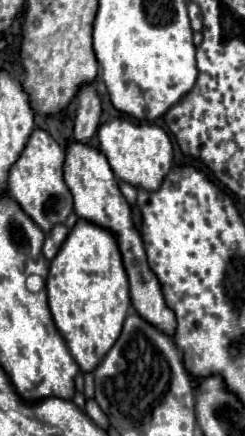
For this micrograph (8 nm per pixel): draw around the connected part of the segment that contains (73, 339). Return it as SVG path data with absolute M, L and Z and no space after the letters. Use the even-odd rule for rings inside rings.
M78 218L60 252L50 262L50 274L46 278L48 304L60 334L78 362L80 370L92 372L100 358L112 348L112 342L120 336L124 318L130 312L128 276L122 264L122 254L116 244L116 236L90 220Z

